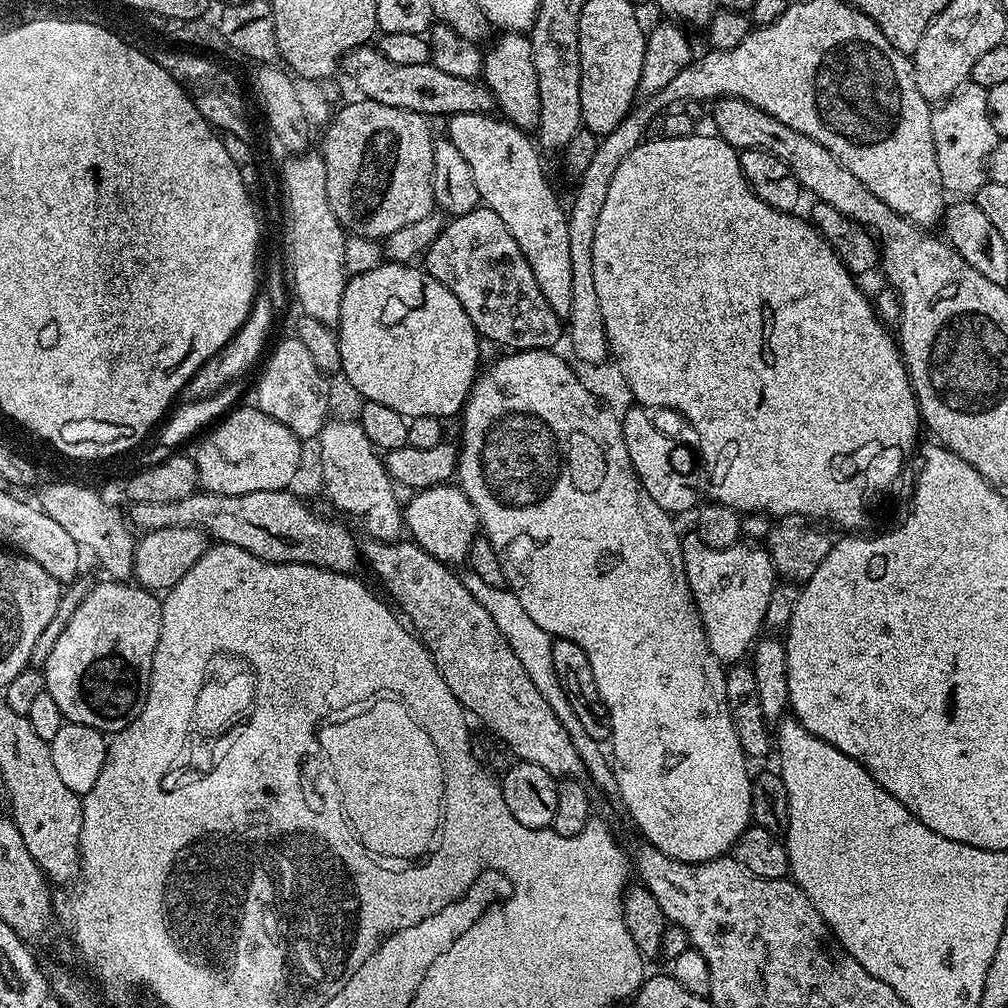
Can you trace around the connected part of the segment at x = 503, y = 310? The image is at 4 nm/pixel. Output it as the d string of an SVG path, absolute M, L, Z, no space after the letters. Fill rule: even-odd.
M481 206L461 216L451 217L445 223L444 229L436 235L432 245L423 253L422 267L438 282L442 282L442 286L449 288L458 298L458 302L462 302L462 310L466 310L470 322L485 341L493 340L496 344L505 344L505 349L508 350L552 350L562 340L561 317L555 316L546 298L542 298L542 290L538 290L538 282L534 282L534 274L518 242L510 238L510 230L506 230L502 218L498 218L494 210Z

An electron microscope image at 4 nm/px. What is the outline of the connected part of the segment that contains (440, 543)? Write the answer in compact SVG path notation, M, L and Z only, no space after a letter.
M451 483L440 484L436 488L422 488L415 493L412 501L407 501L403 509L407 535L422 550L426 550L435 560L449 566L463 565L468 558L470 546L478 535L478 521L472 503L458 486Z

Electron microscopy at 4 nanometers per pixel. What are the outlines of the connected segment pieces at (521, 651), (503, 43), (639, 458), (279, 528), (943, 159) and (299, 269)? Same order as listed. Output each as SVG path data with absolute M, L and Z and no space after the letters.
M467 571L463 575L464 585L473 594L474 600L481 603L485 607L487 614L493 619L495 626L503 634L503 637L510 642L511 649L518 656L518 660L525 667L527 674L534 686L538 688L542 698L549 702L551 710L557 715L558 720L562 722L562 726L567 728L568 716L560 716L560 700L564 700L564 704L570 704L569 698L561 685L561 680L557 676L557 670L554 668L553 658L553 637L548 632L542 630L530 614L526 614L526 610L512 589L504 586L491 587L488 582L483 582L482 578Z
M501 31L500 37L483 49L483 83L494 94L499 115L515 128L532 130L540 122L540 99L538 98L538 74L534 70L532 42L525 33Z
M632 406L628 413L623 413L620 421L626 450L630 454L630 462L634 466L637 478L640 479L641 486L646 490L646 494L650 494L650 498L654 498L654 502L658 502L658 506L662 506L662 510L666 510L669 514L688 512L692 507L695 509L697 507L695 486L687 484L683 474L676 472L675 466L672 465L672 444L668 441L666 433L659 432L652 425L652 420L648 416L651 416L649 409Z
M200 490L176 504L132 504L130 520L137 529L149 532L170 526L201 528L213 541L238 546L271 564L313 564L331 572L355 573L356 563L362 560L361 545L356 545L355 538L342 525L335 524L328 516L319 516L310 505L290 493L285 490L218 496Z
M971 82L965 84L933 111L931 132L945 189L949 193L973 195L986 182L987 158L998 143L996 131L990 123L987 89Z
M323 157L298 158L288 162L286 182L288 188L282 196L290 196L292 212L287 215L294 222L294 258L296 267L290 270L292 292L298 298L301 313L324 324L339 323L341 296L346 283L344 256L347 235L334 218L326 198L326 170Z

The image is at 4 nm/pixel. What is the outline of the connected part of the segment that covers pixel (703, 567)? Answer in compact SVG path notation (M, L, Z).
M695 534L685 535L680 541L684 552L684 569L688 585L692 591L692 600L698 606L710 650L725 665L732 666L751 653L758 637L764 628L766 606L770 606L770 594L776 588L778 575L768 556L767 547L751 548L747 542L741 542L729 548L711 548Z

